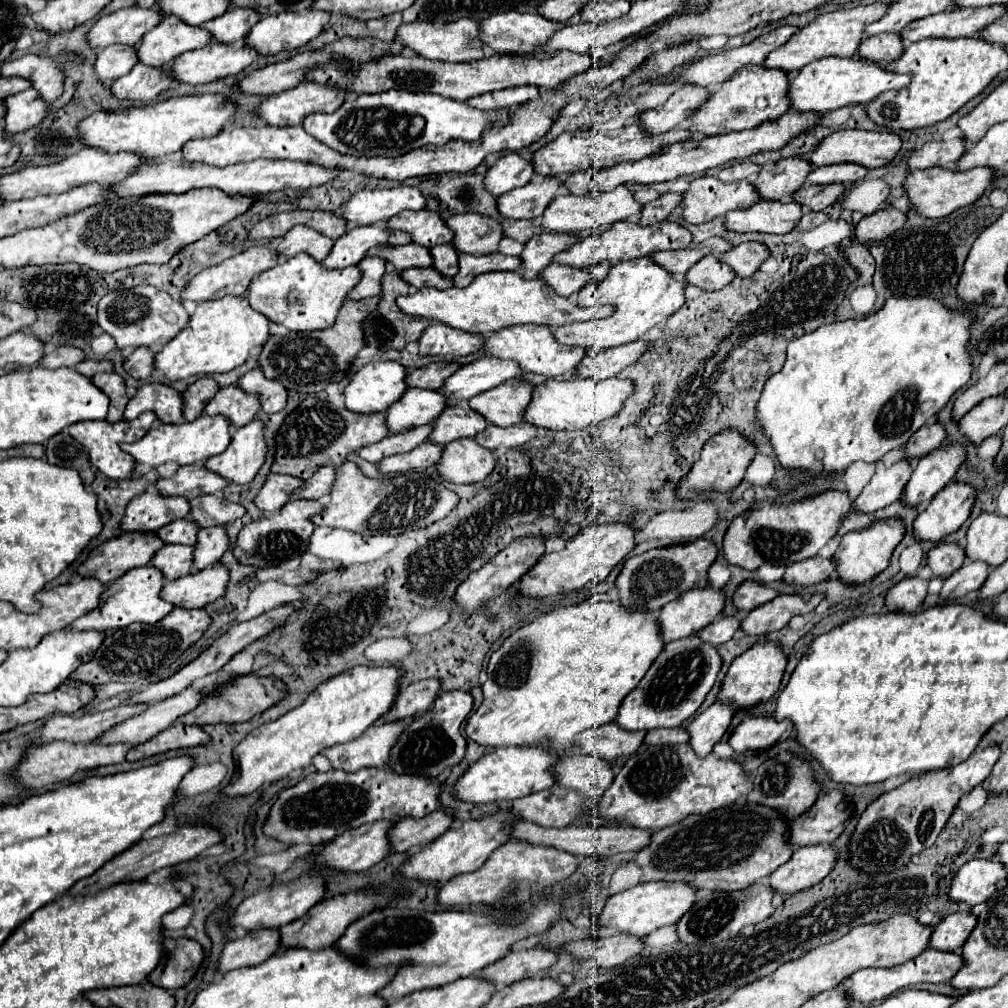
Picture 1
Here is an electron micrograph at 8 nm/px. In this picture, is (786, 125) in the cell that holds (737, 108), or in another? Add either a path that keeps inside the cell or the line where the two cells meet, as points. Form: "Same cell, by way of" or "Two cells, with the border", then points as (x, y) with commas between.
Two cells, with the border (725, 134), (759, 128), (759, 126), (767, 124), (768, 121), (779, 119), (789, 110)

